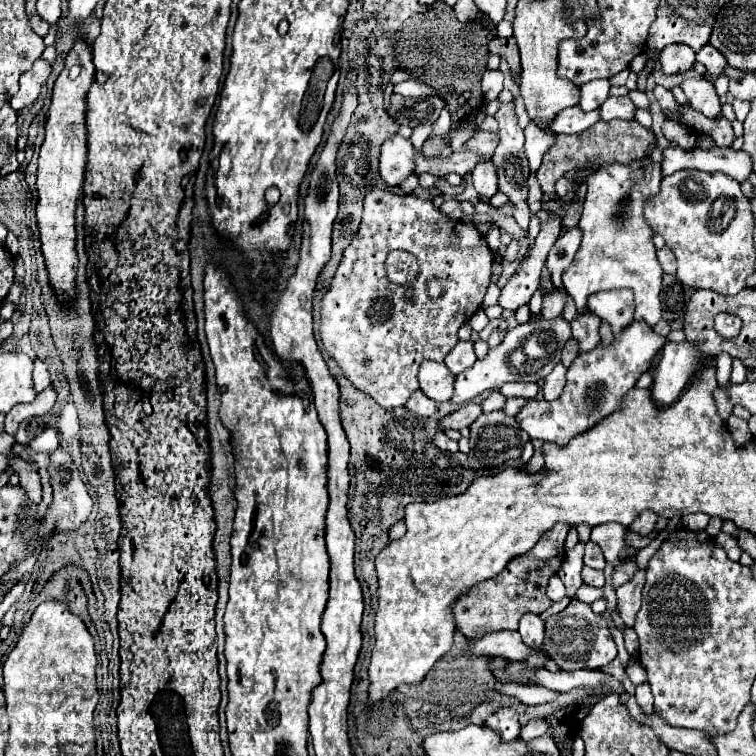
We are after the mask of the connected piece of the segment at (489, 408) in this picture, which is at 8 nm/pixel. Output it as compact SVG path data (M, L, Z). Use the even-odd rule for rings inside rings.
M493 390L491 396L483 402L483 412L493 412L493 410L501 410L505 406L505 396L499 390Z

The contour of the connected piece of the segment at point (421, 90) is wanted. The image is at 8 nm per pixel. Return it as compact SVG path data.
M407 80L403 84L394 84L393 92L411 98L423 97L426 93L436 95L435 89L421 82L417 82L417 80Z

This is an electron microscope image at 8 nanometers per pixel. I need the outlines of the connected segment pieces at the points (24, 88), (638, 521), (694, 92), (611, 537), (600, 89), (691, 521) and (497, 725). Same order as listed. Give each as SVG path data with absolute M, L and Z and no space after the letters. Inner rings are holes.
M39 58L39 60L33 64L33 68L27 70L27 72L19 78L19 92L9 100L11 108L13 108L13 110L21 110L21 108L33 104L33 102L39 98L41 86L45 84L45 80L47 80L49 74L51 74L51 66L49 66L43 58Z
M647 510L647 512L639 514L639 516L637 516L637 518L631 522L629 530L631 530L631 532L635 532L635 534L645 536L645 534L653 532L655 522L657 522L657 514L655 514L655 512L651 512L651 510Z
M687 78L681 84L681 90L687 94L689 104L705 114L707 118L717 118L721 114L721 102L713 84L705 78Z
M607 522L591 530L591 540L603 550L605 560L617 566L627 560L635 560L637 554L637 548L629 546L625 542L625 536L627 536L627 528L615 522Z
M593 80L593 82L587 82L583 88L581 88L581 110L589 112L593 108L599 108L607 98L609 98L609 80Z
M687 514L687 516L683 516L681 518L683 520L683 526L687 528L687 530L693 530L693 532L697 532L697 530L705 530L707 528L707 524L709 524L709 516L707 514Z
M499 708L495 714L491 714L485 722L485 726L501 732L501 738L505 738L505 742L511 742L515 738L519 738L519 720L517 720L517 712L513 708Z

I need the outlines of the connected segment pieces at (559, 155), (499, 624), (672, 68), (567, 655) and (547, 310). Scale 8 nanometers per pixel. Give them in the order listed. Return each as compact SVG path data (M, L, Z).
M599 120L597 124L593 124L589 130L581 134L557 134L555 144L543 156L543 164L537 170L537 180L541 184L543 194L551 194L555 192L555 182L567 170L583 168L587 162L597 166L601 162L625 164L625 162L641 160L643 156L647 156L647 148L653 140L655 140L653 132L643 128L637 120L609 120L609 122Z
M553 526L529 554L523 554L521 558L509 562L501 574L495 578L483 580L477 586L473 586L469 592L465 592L453 606L453 614L457 620L457 628L467 638L483 638L491 632L499 630L517 630L517 624L525 612L541 614L551 606L551 600L545 594L549 578L561 568L561 562L565 558L565 536L569 532L569 526Z
M673 44L661 50L659 62L663 66L663 74L681 74L693 68L695 64L695 50L685 44Z
M573 600L563 612L553 614L545 620L545 642L543 650L551 660L555 660L561 670L599 670L607 666L617 656L617 646L613 642L607 622L591 610L589 604Z
M551 290L543 296L543 310L541 310L541 316L547 318L547 320L553 320L561 314L563 310L563 304L565 304L565 292L559 292L559 290Z

